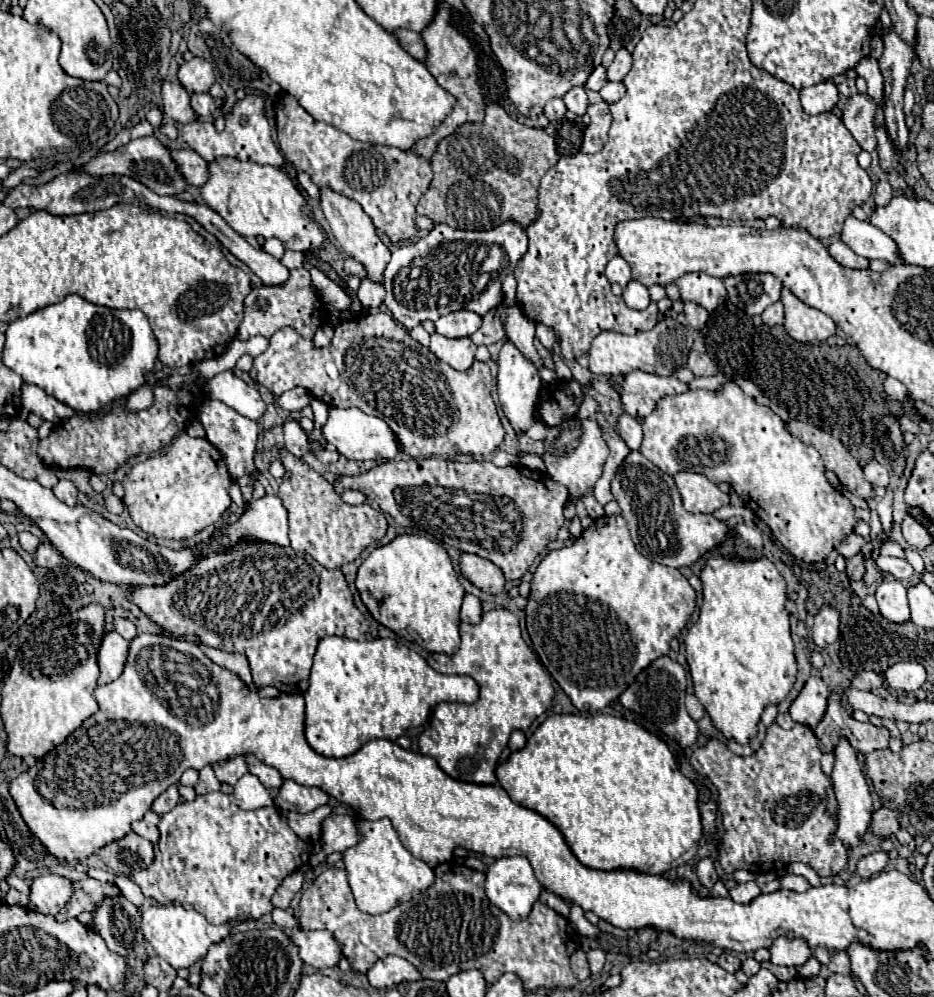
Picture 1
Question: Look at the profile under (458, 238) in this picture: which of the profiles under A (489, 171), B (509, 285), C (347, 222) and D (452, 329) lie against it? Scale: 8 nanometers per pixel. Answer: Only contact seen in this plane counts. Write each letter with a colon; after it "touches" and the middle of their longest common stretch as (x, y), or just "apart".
A: touches (481, 229)
B: touches (502, 284)
C: touches (386, 265)
D: touches (458, 310)

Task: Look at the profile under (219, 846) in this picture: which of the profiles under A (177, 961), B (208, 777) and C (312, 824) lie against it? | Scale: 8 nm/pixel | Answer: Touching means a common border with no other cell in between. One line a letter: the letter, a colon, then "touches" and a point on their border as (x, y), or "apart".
A: touches (198, 912)
B: touches (207, 793)
C: touches (292, 829)

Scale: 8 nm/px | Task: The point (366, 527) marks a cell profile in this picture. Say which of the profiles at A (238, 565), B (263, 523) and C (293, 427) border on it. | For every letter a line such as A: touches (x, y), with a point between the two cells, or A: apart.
A: touches (313, 558)
B: touches (287, 517)
C: touches (292, 453)

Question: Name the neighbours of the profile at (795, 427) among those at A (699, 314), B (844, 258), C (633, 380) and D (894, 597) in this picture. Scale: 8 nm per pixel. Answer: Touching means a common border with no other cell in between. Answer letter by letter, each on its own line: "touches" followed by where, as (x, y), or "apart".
A: apart
B: apart
C: apart
D: apart

